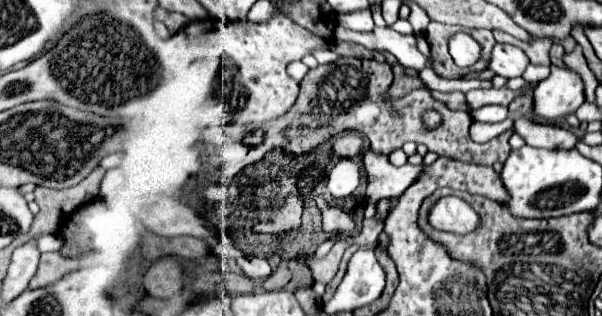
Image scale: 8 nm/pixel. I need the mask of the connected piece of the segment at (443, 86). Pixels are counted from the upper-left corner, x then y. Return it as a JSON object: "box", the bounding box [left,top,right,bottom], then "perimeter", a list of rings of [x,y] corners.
{"box":[419,67,492,93],"perimeter":[[[425,67],[419,73],[424,85],[431,90],[438,90],[441,92],[461,91],[466,93],[468,89],[477,88],[492,88],[490,80],[463,80],[463,79],[444,79],[438,76],[431,67]]]}

